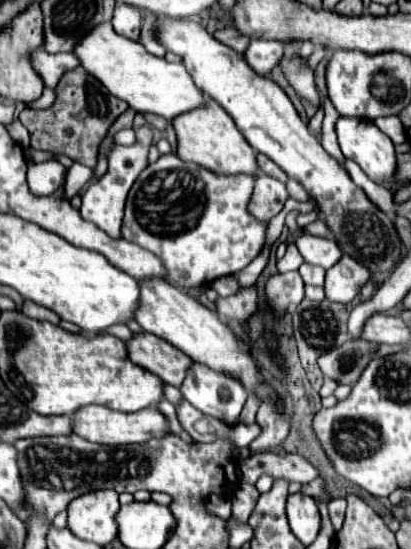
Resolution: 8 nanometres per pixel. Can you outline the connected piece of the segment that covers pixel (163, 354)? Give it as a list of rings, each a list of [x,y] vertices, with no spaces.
[[[150,333],[134,335],[134,339],[128,341],[126,345],[130,359],[136,365],[142,365],[150,373],[158,375],[168,385],[182,387],[186,373],[192,367],[192,359],[186,357],[186,353],[178,351],[174,345]]]

